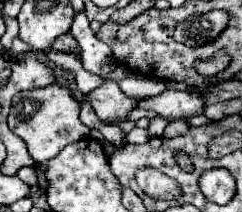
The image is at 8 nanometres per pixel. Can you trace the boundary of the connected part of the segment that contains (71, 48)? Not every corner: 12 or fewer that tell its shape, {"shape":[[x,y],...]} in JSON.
{"shape":[[68,32],[52,46],[54,52],[76,54],[80,46]]}

